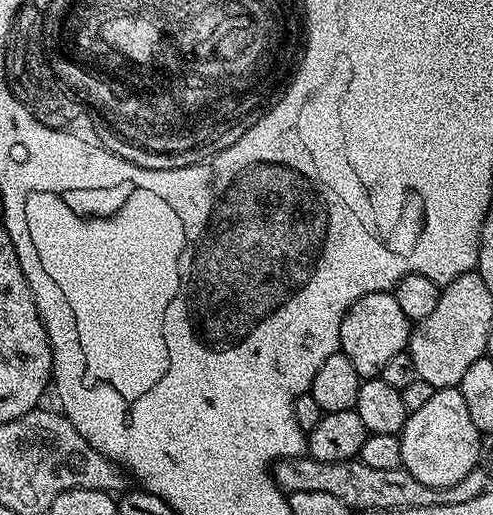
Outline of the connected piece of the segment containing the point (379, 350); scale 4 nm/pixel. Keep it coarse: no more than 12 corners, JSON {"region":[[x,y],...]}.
{"region":[[395,292],[358,299],[339,352],[362,379],[405,352],[413,322]]}

